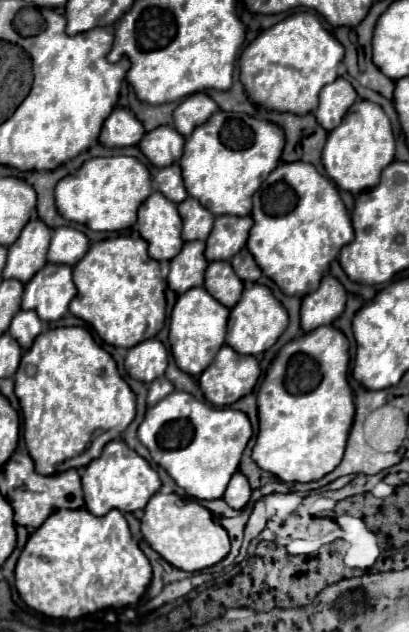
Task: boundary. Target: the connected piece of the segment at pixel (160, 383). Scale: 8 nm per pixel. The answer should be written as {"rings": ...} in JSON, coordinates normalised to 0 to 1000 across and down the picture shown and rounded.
{"rings":[[[401,595],[391,601],[377,601],[367,608],[367,617],[362,617],[362,642],[381,639],[381,633],[396,633],[401,627],[411,627],[411,620],[421,620],[421,604],[406,601]]]}

